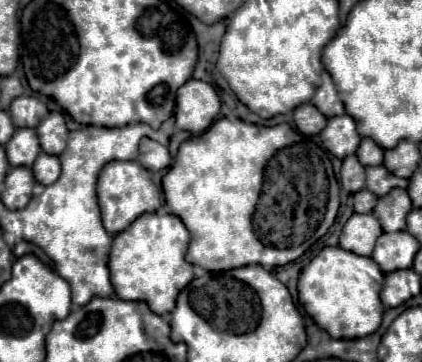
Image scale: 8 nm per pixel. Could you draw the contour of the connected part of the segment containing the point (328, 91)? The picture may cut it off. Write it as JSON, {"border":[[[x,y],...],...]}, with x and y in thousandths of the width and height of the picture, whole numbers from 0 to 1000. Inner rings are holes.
{"border":[[[770,196],[765,202],[765,235],[751,246],[746,268],[737,273],[737,285],[770,318],[770,323],[794,323],[794,318],[813,318],[818,301],[813,301],[813,285],[803,279],[803,262],[799,262],[799,246],[784,224],[784,207]]]}

